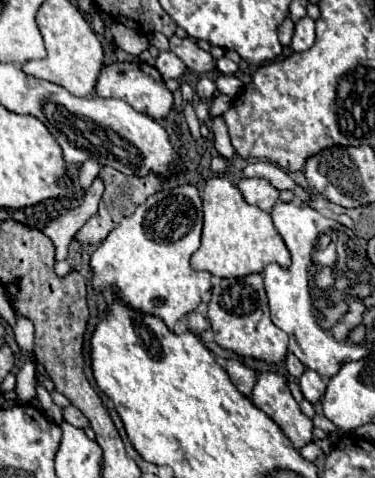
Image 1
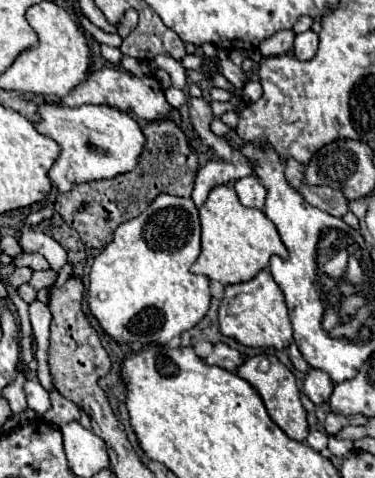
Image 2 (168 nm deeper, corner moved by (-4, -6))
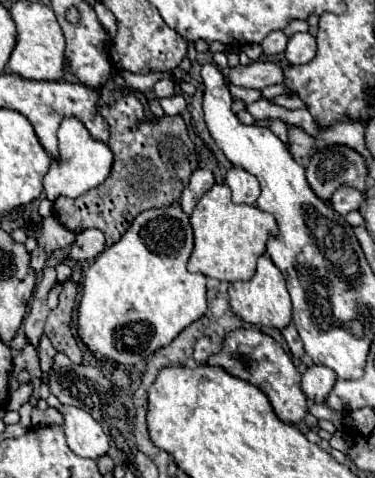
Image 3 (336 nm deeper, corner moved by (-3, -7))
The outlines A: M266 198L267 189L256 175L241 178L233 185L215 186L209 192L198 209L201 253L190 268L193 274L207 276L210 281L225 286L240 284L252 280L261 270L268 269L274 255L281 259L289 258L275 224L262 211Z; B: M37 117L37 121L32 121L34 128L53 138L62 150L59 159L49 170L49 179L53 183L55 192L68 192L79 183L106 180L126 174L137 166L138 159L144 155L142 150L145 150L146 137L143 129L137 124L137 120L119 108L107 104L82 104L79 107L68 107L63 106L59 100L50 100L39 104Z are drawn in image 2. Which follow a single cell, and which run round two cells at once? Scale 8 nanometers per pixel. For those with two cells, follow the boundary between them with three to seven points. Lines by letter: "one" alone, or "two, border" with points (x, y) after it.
A: two, border (233, 185), (238, 199), (243, 205), (256, 207), (261, 210)
B: one

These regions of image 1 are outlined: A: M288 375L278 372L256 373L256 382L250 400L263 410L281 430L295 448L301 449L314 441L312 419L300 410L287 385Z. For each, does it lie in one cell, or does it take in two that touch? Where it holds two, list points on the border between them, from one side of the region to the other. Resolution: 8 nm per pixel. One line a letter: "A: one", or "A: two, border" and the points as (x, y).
A: one

